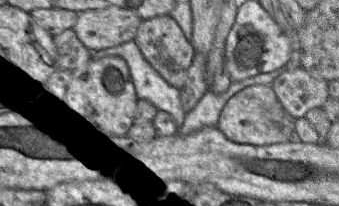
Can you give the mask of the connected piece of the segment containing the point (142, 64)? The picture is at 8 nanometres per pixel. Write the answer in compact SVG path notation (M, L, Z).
M134 41L92 52L91 59L109 56L118 56L126 61L137 98L145 99L158 110L168 112L177 124L179 132L186 115L180 100L180 89L168 84L152 68Z

